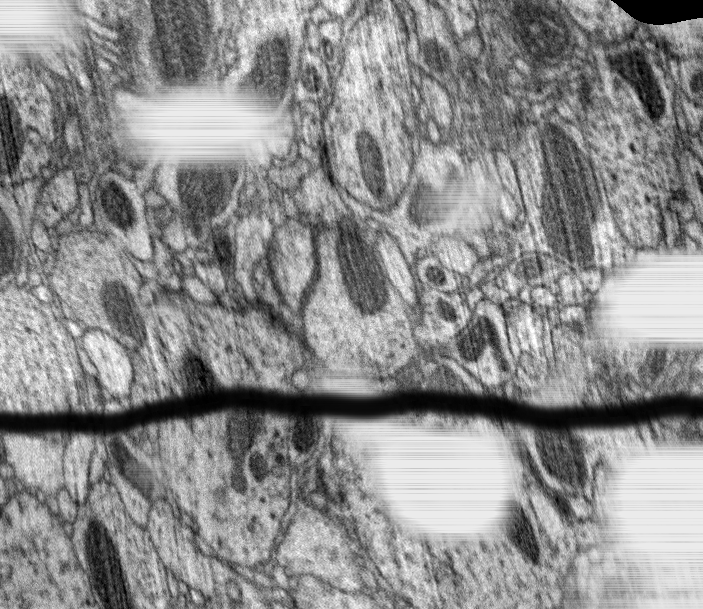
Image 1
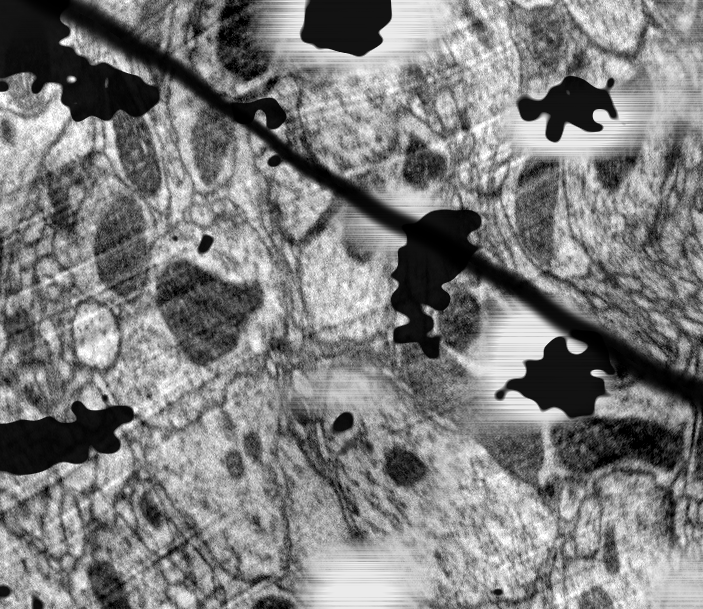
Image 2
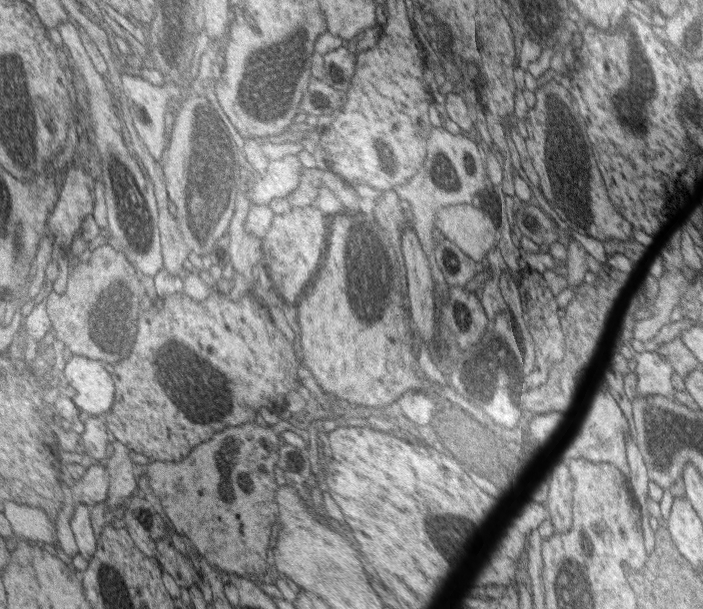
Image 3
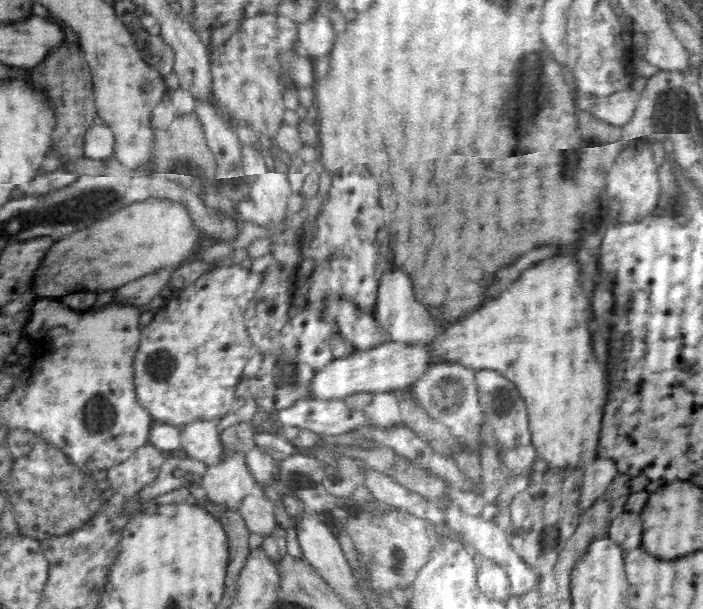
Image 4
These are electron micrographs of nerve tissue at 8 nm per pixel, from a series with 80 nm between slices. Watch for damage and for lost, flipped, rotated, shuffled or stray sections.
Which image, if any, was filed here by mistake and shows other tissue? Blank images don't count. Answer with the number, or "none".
4

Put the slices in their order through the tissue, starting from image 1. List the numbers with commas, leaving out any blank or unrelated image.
1, 3, 2

